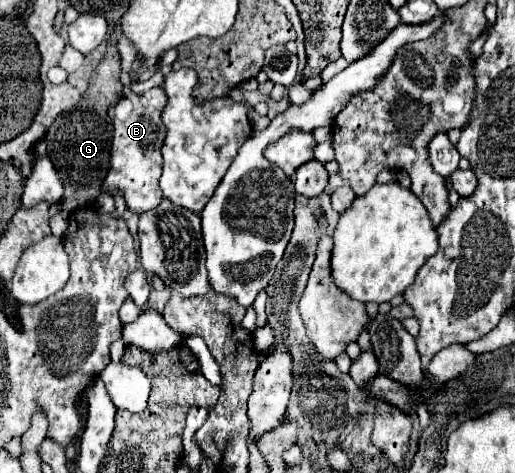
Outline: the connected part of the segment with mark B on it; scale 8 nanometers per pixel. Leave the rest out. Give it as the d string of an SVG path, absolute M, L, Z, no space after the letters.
M152 88L146 94L126 94L126 102L118 102L110 106L108 116L114 124L114 138L110 150L110 170L102 184L104 192L122 190L126 196L126 204L136 214L152 210L162 200L162 190L158 186L158 178L162 172L162 142L164 142L164 124L160 120L160 112L166 106L164 88Z

